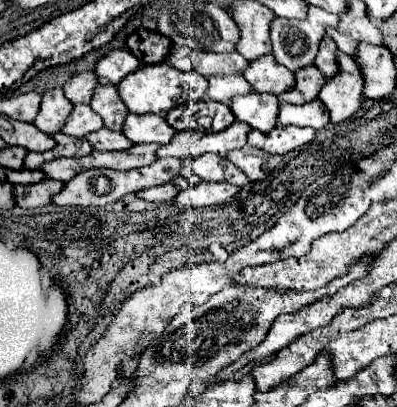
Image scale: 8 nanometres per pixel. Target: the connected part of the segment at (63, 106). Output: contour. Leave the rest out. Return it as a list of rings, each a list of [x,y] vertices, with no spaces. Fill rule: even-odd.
[[[51,89],[41,95],[41,109],[33,121],[37,129],[41,129],[47,135],[53,135],[61,131],[61,125],[69,117],[73,109],[73,103],[63,95],[61,89]]]

